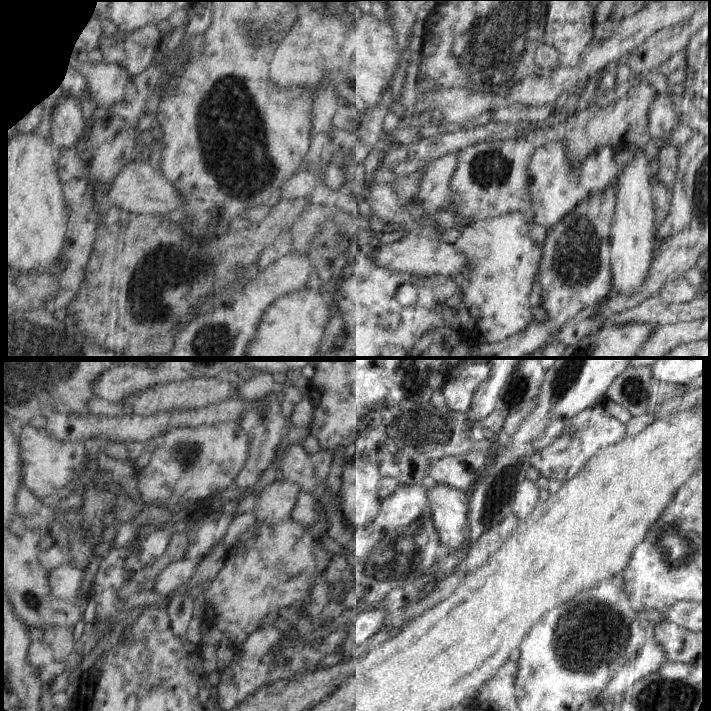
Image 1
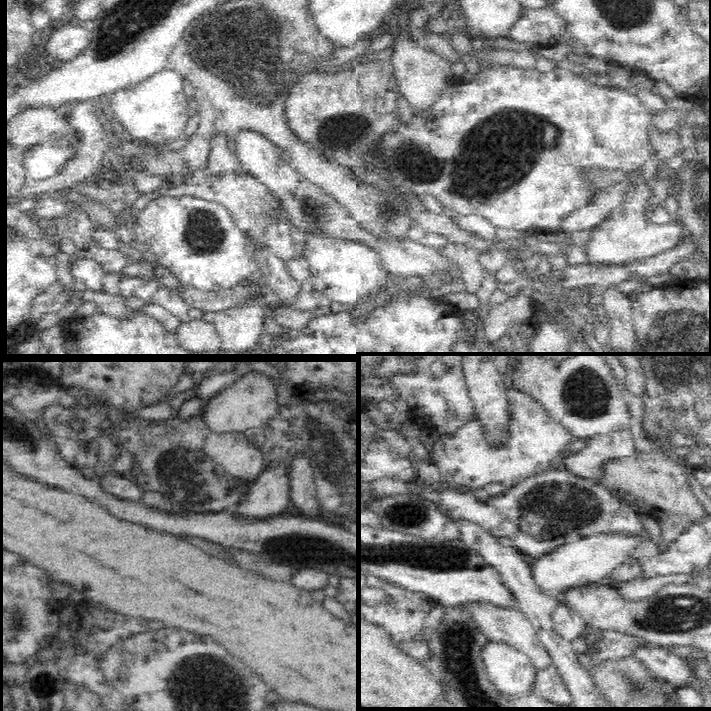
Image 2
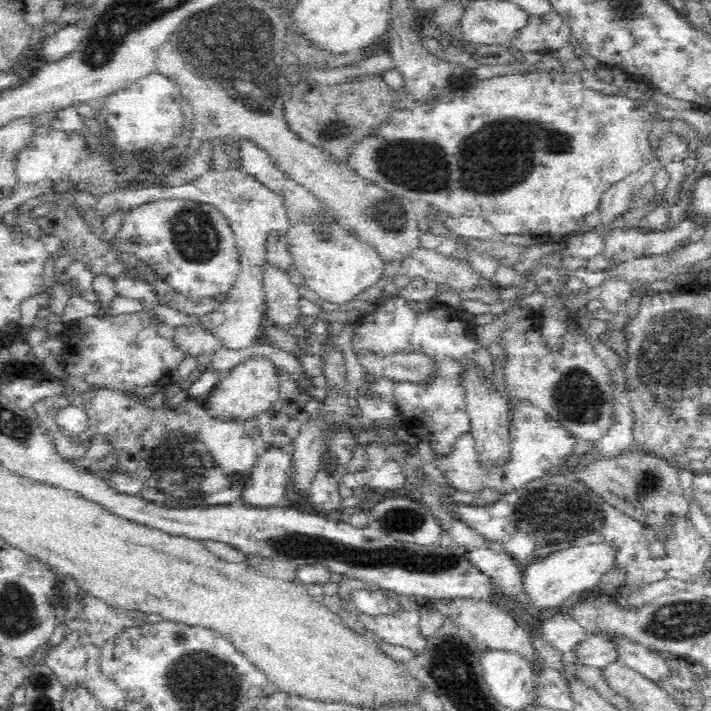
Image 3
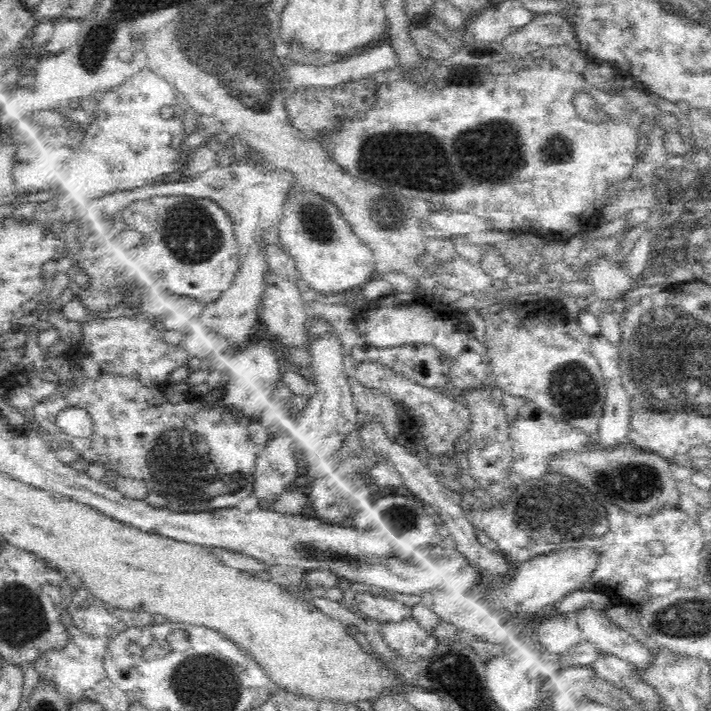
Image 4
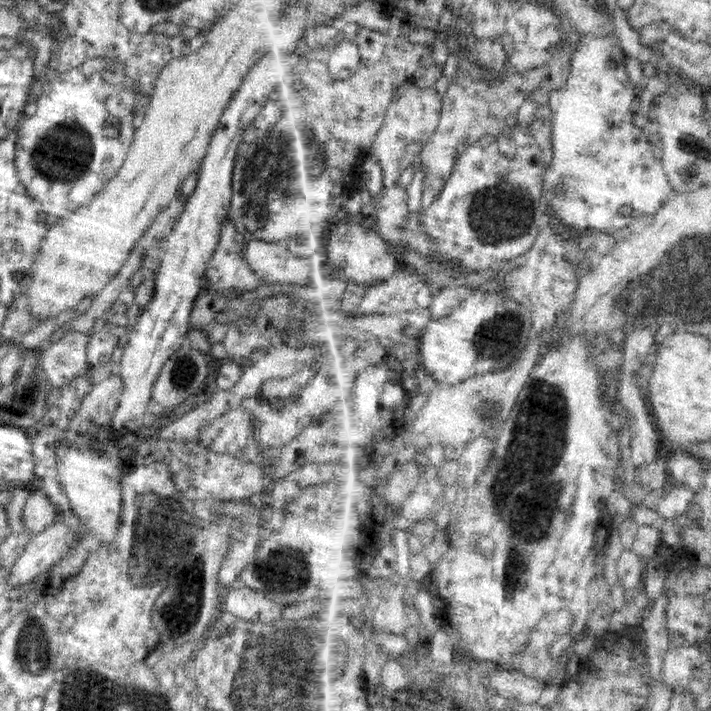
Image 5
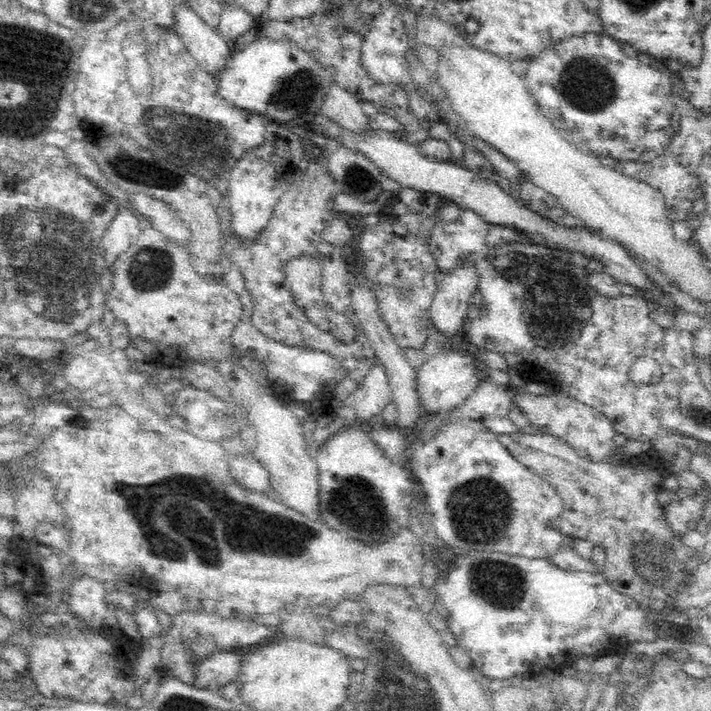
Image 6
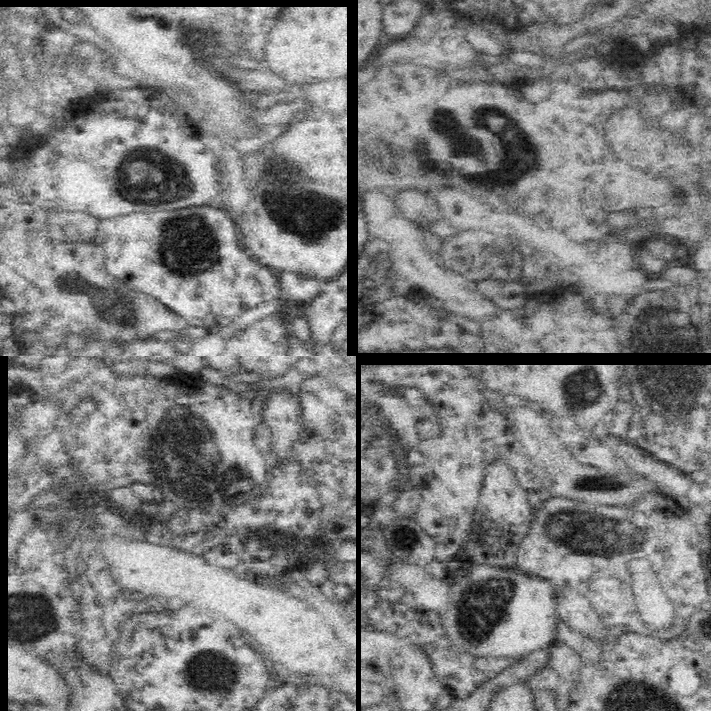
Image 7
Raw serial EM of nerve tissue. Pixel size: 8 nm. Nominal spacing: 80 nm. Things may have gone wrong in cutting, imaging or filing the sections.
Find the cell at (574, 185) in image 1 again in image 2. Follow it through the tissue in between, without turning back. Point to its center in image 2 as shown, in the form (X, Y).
(618, 444)

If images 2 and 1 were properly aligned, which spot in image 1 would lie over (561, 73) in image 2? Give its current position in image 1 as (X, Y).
(188, 45)

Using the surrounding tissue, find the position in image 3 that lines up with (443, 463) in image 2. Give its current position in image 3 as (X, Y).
(438, 468)

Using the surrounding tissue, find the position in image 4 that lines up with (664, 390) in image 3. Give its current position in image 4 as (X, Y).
(661, 387)

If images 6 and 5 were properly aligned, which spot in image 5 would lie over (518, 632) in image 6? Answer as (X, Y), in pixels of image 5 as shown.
(616, 165)

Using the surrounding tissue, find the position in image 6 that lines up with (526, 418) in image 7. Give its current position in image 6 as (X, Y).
(210, 260)

